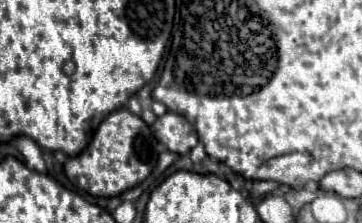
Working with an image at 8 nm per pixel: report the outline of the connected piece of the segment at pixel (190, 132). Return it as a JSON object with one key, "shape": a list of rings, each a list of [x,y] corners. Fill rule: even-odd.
{"shape":[[[165,112],[163,116],[159,116],[153,122],[151,130],[155,138],[175,154],[187,154],[199,142],[195,128],[175,112]]]}

